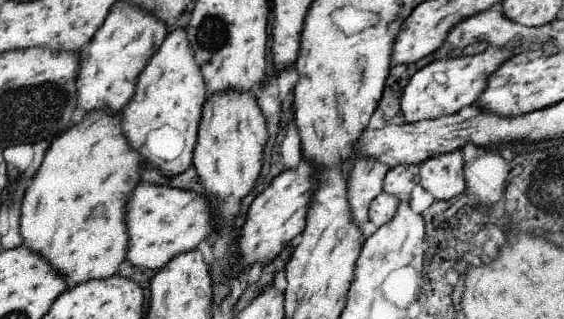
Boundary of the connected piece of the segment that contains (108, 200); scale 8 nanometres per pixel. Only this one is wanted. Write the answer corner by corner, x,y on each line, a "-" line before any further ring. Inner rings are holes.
85,113
79,123
51,141
23,193
19,211
23,245
41,255
71,287
117,275
129,247
129,231
123,225
125,203
137,183
139,155
121,135
119,115

